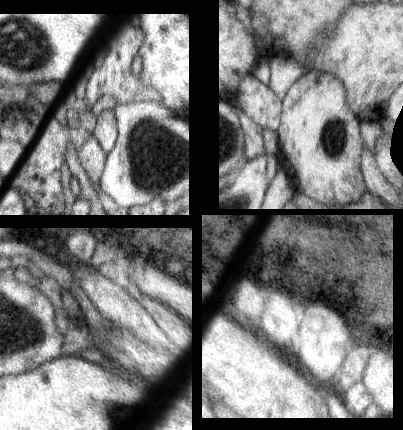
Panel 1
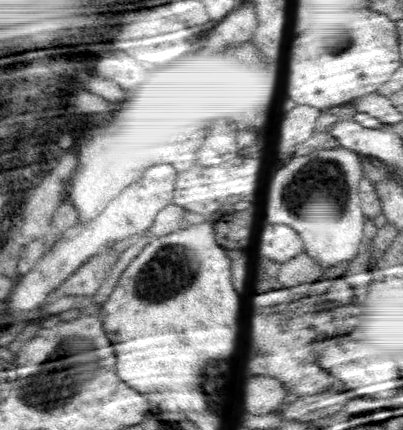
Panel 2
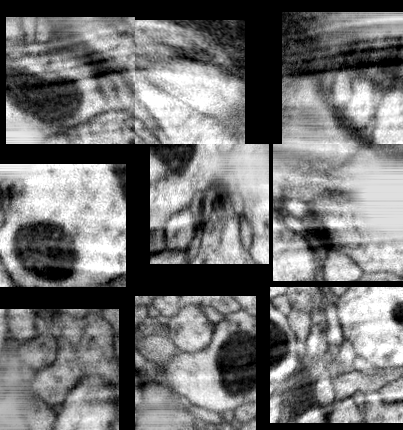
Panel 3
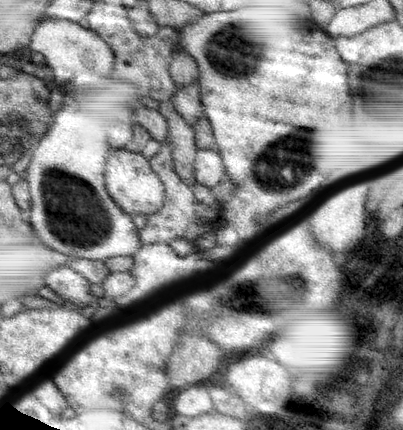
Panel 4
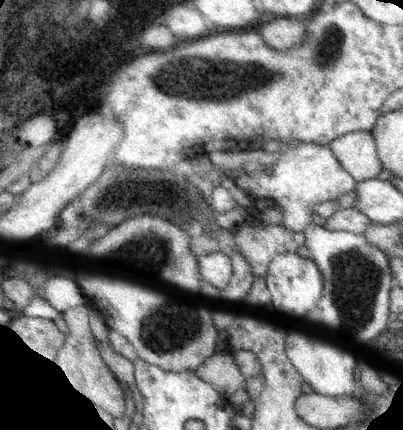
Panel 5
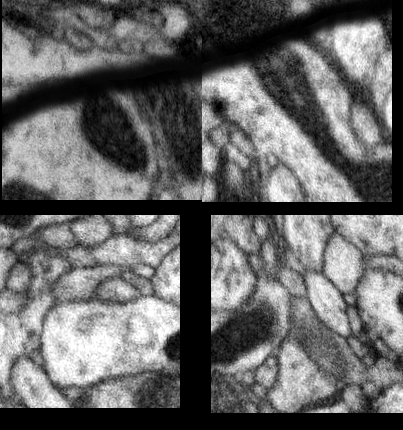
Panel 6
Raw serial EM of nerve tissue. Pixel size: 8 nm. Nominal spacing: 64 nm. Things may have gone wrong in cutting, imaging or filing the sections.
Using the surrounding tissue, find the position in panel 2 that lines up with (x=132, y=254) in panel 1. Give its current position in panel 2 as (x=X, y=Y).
(x=14, y=228)

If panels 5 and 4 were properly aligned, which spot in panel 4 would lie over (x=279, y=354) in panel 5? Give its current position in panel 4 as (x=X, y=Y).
(x=116, y=44)

